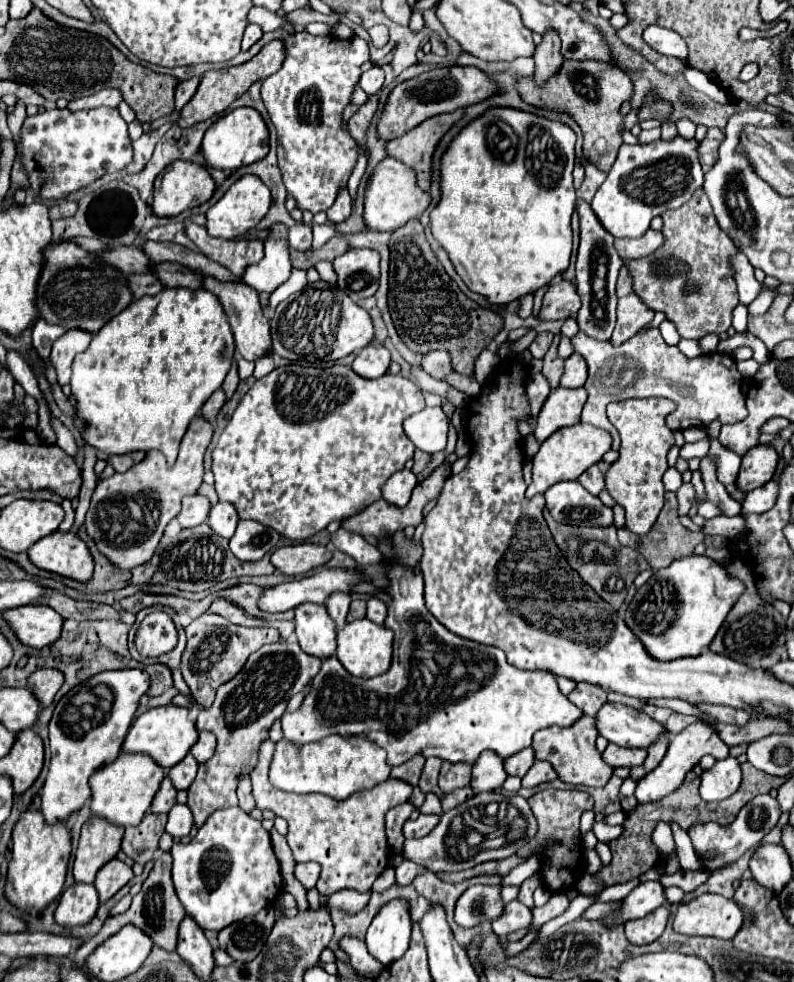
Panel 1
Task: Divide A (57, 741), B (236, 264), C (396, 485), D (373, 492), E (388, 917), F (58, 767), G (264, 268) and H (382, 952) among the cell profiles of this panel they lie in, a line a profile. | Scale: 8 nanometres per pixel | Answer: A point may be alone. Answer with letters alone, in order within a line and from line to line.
A F
B
C
D
E H
G

